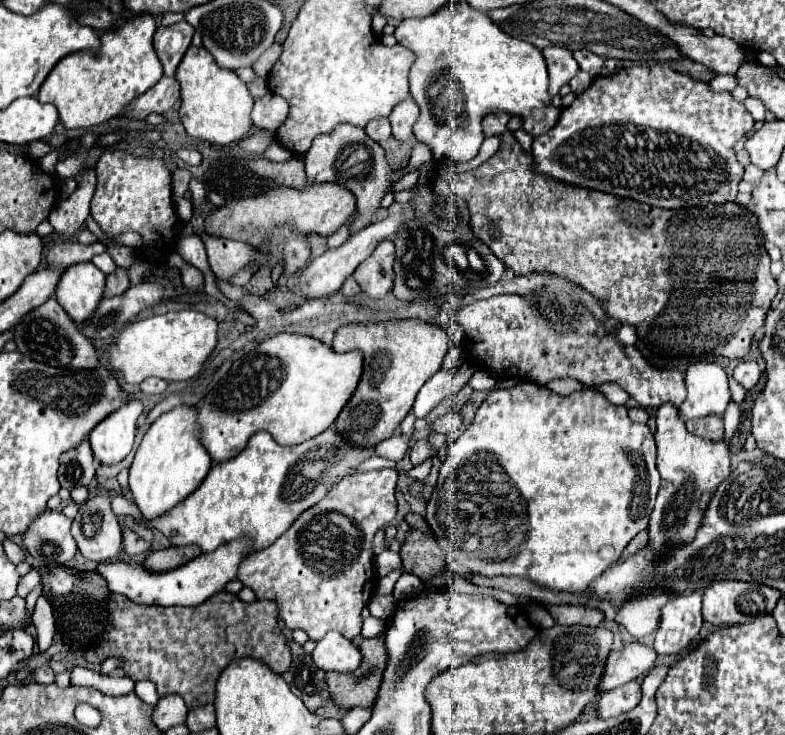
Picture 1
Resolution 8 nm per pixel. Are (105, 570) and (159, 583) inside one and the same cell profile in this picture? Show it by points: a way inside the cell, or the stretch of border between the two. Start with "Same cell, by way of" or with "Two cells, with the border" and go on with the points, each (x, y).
Same cell, by way of (132, 579)

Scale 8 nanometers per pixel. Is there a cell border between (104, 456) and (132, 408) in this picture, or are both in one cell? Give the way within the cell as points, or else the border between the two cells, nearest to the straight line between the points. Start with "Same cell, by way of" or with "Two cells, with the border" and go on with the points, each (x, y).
Same cell, by way of (124, 440)

